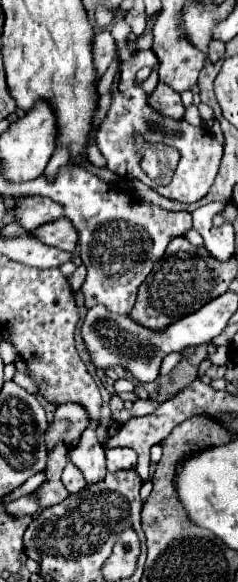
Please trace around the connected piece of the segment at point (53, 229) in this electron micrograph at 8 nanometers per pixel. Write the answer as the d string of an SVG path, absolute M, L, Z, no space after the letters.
M61 217L53 223L45 223L33 231L37 239L45 245L59 247L63 251L75 251L77 245L77 231L73 229L73 223L67 217Z

